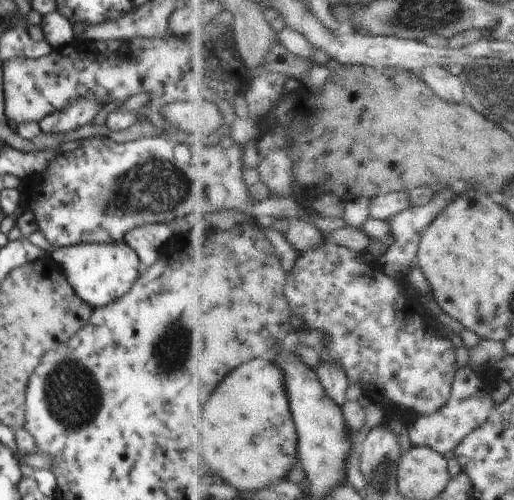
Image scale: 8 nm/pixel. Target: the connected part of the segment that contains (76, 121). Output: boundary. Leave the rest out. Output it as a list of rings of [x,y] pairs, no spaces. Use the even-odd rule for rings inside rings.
[[[90,96],[70,101],[62,111],[54,112],[39,121],[42,133],[74,131],[74,129],[90,123],[103,106]]]

